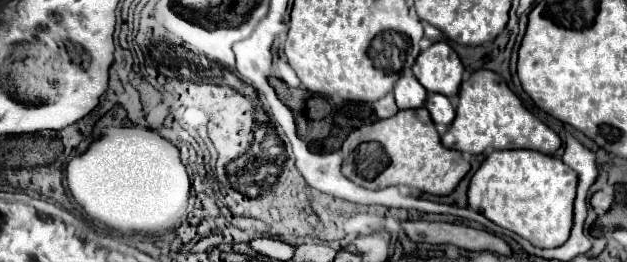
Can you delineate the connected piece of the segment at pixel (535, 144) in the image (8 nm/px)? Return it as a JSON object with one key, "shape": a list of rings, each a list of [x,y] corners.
{"shape":[[[479,69],[461,83],[455,119],[441,137],[441,143],[447,149],[457,149],[461,153],[467,151],[473,155],[495,149],[533,149],[553,155],[561,147],[559,135],[541,123],[533,113],[529,113],[521,105],[519,97],[507,87],[507,83],[489,69]]]}

